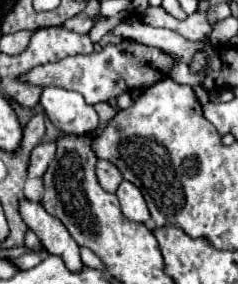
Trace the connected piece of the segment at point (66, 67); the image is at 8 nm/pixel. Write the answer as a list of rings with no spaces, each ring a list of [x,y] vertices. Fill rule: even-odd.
[[[121,39],[119,43],[109,43],[99,51],[93,51],[89,55],[75,55],[75,57],[65,57],[55,63],[45,63],[37,65],[35,69],[29,69],[27,73],[19,75],[19,81],[37,85],[37,87],[63,87],[71,89],[83,95],[83,99],[89,105],[95,105],[99,101],[115,101],[121,93],[127,93],[131,89],[147,89],[161,81],[163,77],[171,75],[171,69],[175,65],[175,59],[155,47],[139,45],[137,41],[127,41]]]

